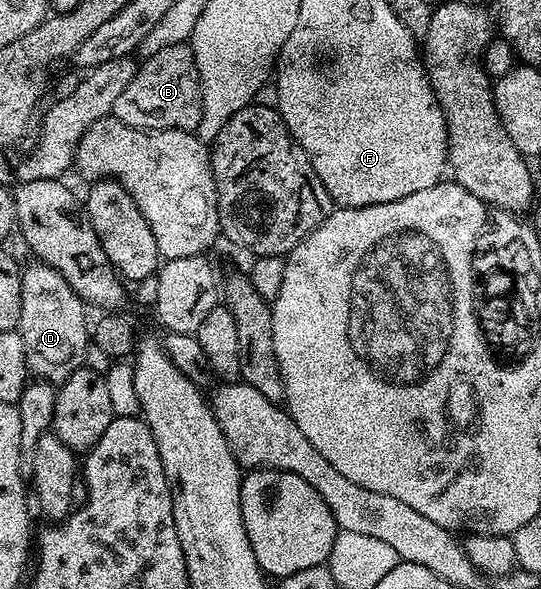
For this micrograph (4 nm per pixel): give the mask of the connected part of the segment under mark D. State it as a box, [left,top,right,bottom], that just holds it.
[17,262,88,385]

